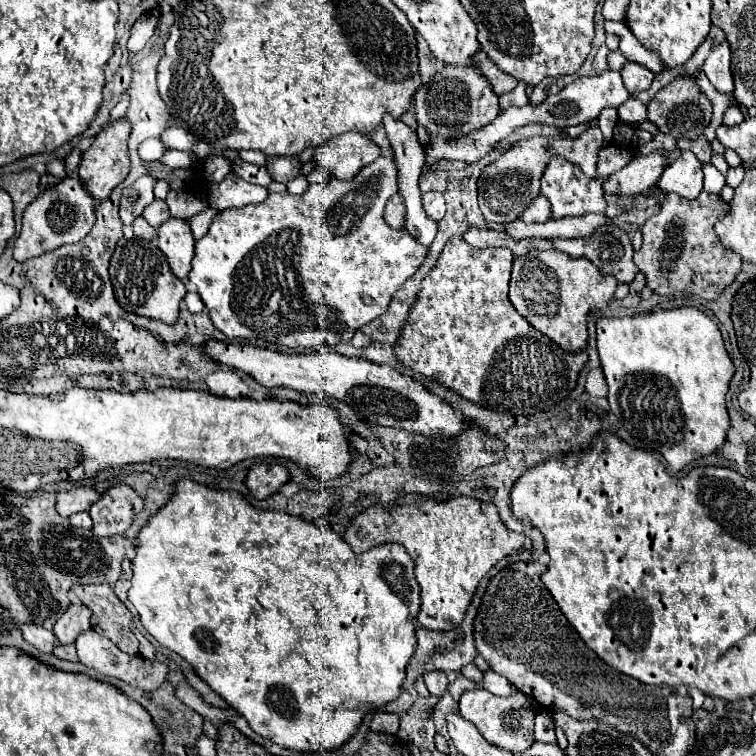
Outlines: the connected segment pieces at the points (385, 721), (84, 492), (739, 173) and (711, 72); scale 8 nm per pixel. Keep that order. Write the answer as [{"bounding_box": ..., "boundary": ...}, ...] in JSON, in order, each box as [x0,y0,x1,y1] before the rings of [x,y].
[{"bounding_box":[370,712,400,734],"boundary":[[[376,712],[372,722],[370,722],[370,728],[376,730],[376,732],[392,732],[392,734],[396,734],[398,728],[400,728],[400,720],[392,712]]]},{"bounding_box":[56,486,100,516],"boundary":[[[78,486],[70,492],[60,492],[58,500],[56,500],[56,510],[60,516],[70,516],[74,512],[82,512],[88,510],[96,500],[100,498],[100,494],[92,488],[92,486]]]},{"bounding_box":[726,166,744,188],"boundary":[[[742,166],[730,168],[730,170],[726,172],[726,184],[732,186],[732,188],[736,188],[736,186],[742,182],[742,178],[744,178],[744,168],[742,168]]]},{"bounding_box":[702,40,732,92],"boundary":[[[724,40],[722,44],[712,48],[712,54],[706,58],[702,72],[714,84],[718,92],[732,92],[732,72],[730,72],[730,44]]]}]

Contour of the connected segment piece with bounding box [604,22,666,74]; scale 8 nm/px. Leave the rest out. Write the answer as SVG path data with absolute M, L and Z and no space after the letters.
M606 22L604 24L608 34L616 34L620 38L620 52L630 60L630 62L638 62L648 66L654 74L662 72L666 66L660 64L660 60L654 54L648 54L634 38L634 34L628 30L626 22Z

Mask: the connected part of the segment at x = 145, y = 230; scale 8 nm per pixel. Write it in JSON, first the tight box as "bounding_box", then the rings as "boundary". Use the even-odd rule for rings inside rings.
{"bounding_box":[132,216,156,240],"boundary":[[[138,216],[138,218],[134,220],[132,228],[134,228],[134,234],[140,236],[140,238],[148,238],[148,240],[152,240],[152,238],[156,236],[156,230],[154,230],[142,216]]]}

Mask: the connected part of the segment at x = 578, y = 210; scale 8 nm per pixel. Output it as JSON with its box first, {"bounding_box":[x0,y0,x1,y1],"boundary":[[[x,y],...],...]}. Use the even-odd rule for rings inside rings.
{"bounding_box":[542,158,606,218],"boundary":[[[552,158],[552,162],[546,166],[544,178],[542,178],[542,194],[552,204],[552,218],[564,218],[564,216],[584,216],[584,214],[604,214],[606,210],[606,198],[602,190],[602,182],[598,178],[588,178],[578,166],[572,166],[570,162],[564,162],[564,158]]]}

